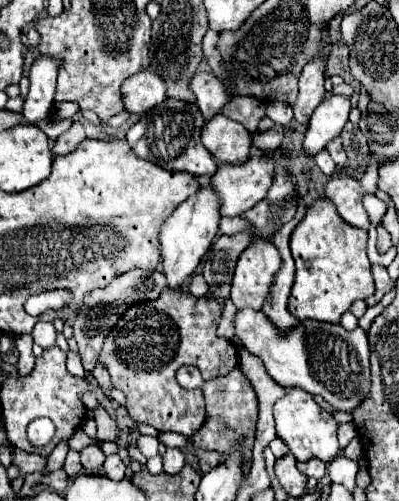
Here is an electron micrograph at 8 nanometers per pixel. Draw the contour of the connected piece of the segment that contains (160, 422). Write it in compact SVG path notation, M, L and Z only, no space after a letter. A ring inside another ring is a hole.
M165 289L157 301L133 305L109 333L99 361L111 375L111 385L125 393L127 413L135 423L145 423L157 431L173 431L191 437L205 421L201 389L187 391L175 381L175 371L183 365L199 367L203 379L227 375L237 367L233 343L215 335L221 305L211 297L193 297L183 291Z

